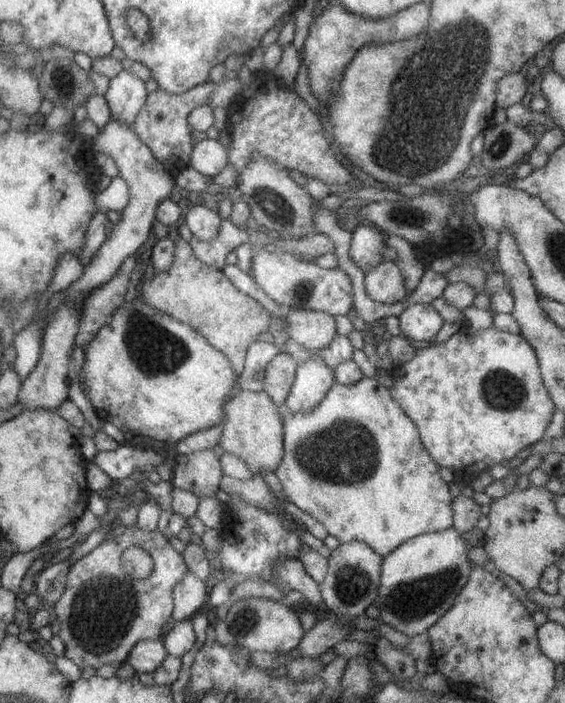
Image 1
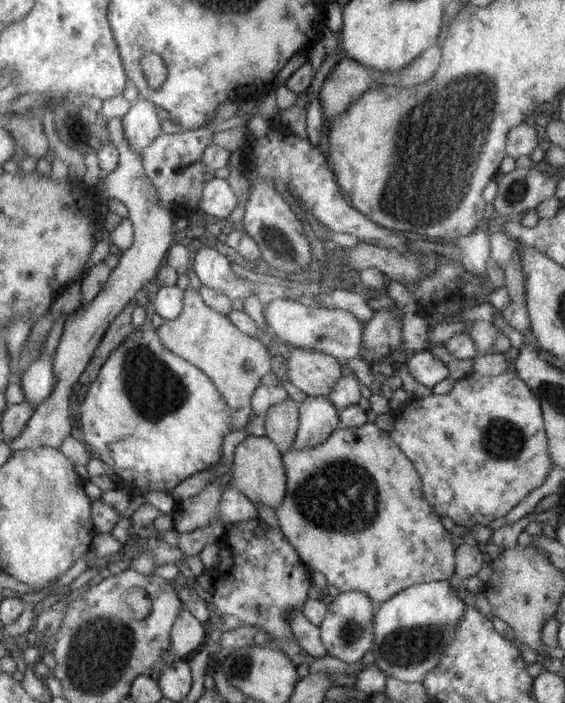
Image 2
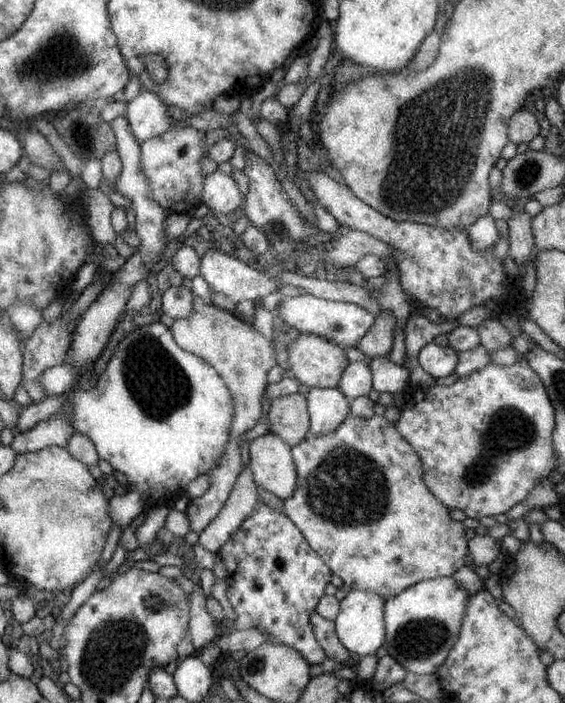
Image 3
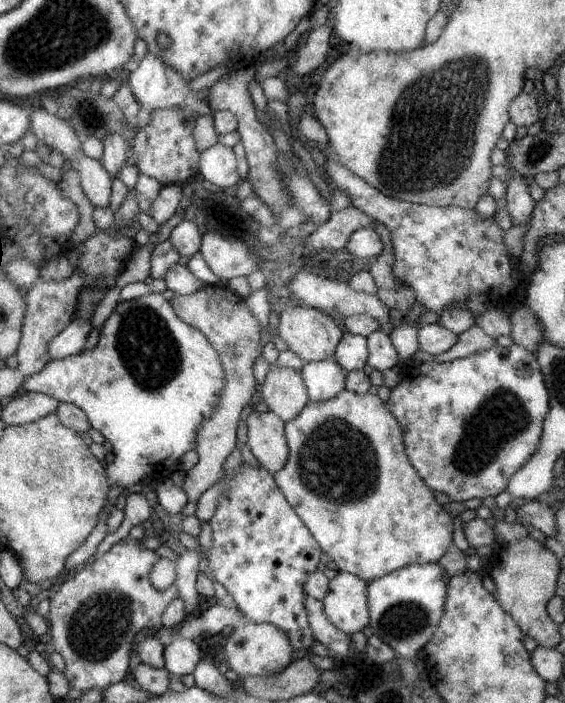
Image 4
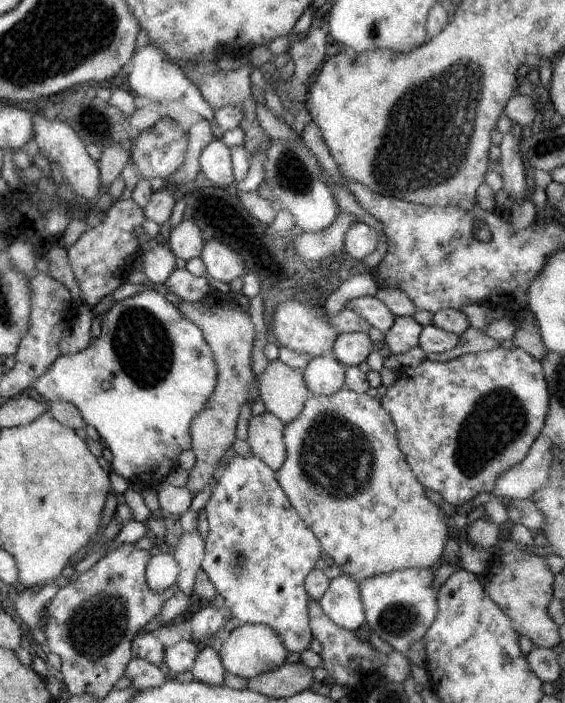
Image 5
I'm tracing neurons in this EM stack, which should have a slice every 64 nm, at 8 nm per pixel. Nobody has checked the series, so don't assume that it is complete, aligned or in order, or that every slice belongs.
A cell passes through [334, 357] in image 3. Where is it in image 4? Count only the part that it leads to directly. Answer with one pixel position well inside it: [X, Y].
[314, 337]

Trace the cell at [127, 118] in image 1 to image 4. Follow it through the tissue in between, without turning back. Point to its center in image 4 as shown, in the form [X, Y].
[155, 86]

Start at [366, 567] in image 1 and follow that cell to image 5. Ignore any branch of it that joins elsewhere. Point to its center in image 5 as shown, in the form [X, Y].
[341, 601]

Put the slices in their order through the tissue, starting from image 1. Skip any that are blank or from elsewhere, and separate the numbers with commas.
1, 2, 3, 4, 5

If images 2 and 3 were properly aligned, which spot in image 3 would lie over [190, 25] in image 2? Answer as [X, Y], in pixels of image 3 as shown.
[189, 22]

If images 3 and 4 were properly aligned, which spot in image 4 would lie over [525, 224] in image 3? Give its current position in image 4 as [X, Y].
[525, 207]

